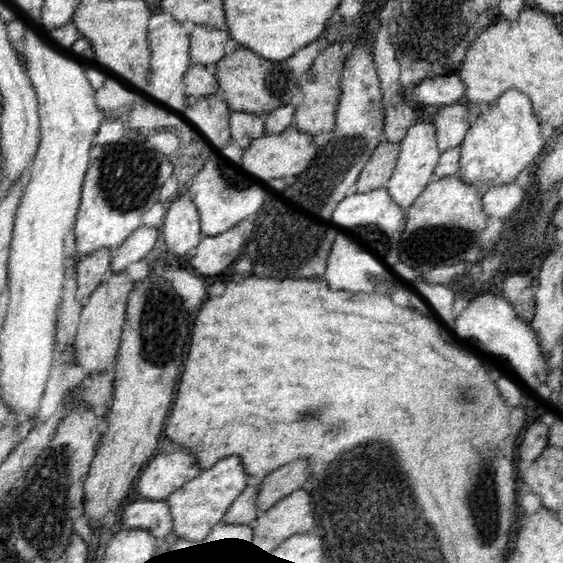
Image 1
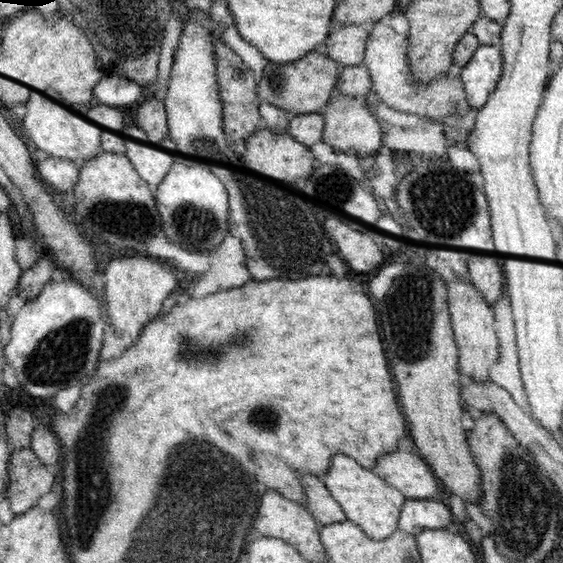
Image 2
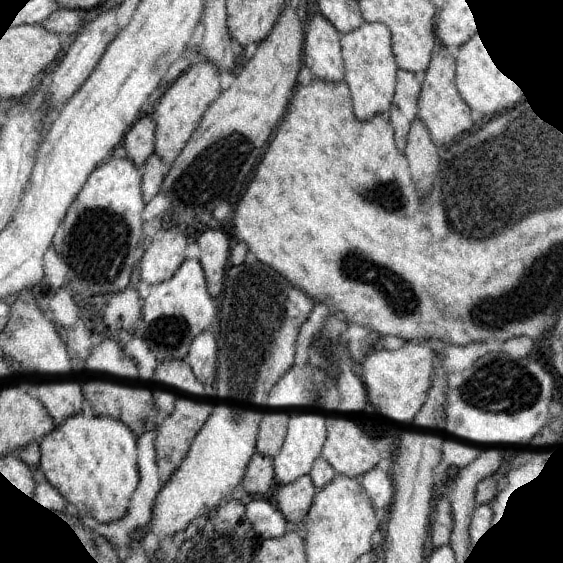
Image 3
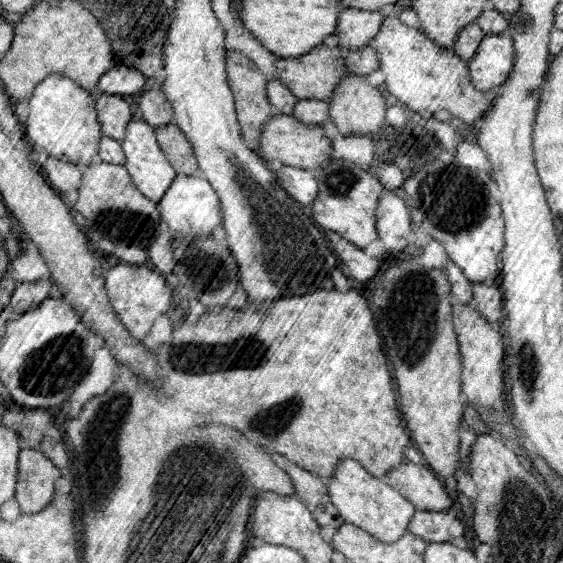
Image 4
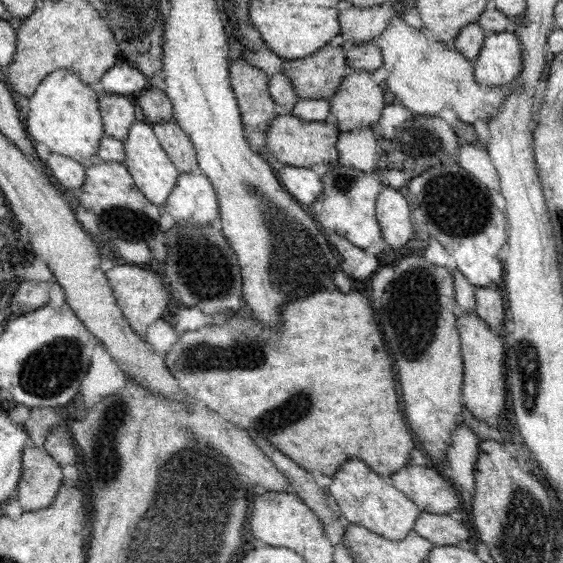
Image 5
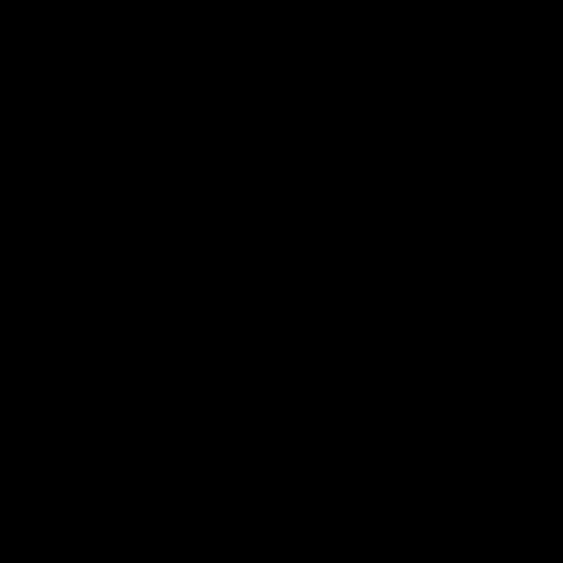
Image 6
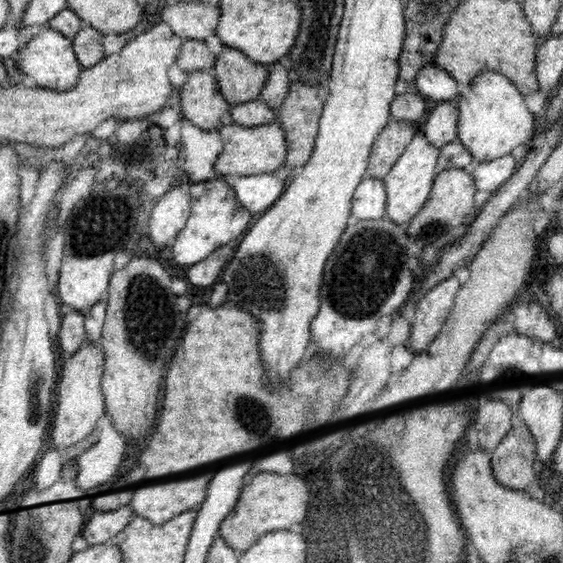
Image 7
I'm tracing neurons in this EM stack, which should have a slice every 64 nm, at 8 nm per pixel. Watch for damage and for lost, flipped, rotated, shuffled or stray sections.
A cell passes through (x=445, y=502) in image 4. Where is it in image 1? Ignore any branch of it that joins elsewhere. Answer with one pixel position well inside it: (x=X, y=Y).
(x=162, y=474)

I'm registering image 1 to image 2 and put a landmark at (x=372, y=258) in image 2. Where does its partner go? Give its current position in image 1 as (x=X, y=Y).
(x=199, y=262)

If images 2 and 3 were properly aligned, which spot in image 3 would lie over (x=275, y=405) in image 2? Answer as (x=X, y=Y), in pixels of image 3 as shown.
(x=375, y=201)

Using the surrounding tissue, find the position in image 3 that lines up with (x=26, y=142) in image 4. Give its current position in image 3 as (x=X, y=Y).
(x=376, y=538)

